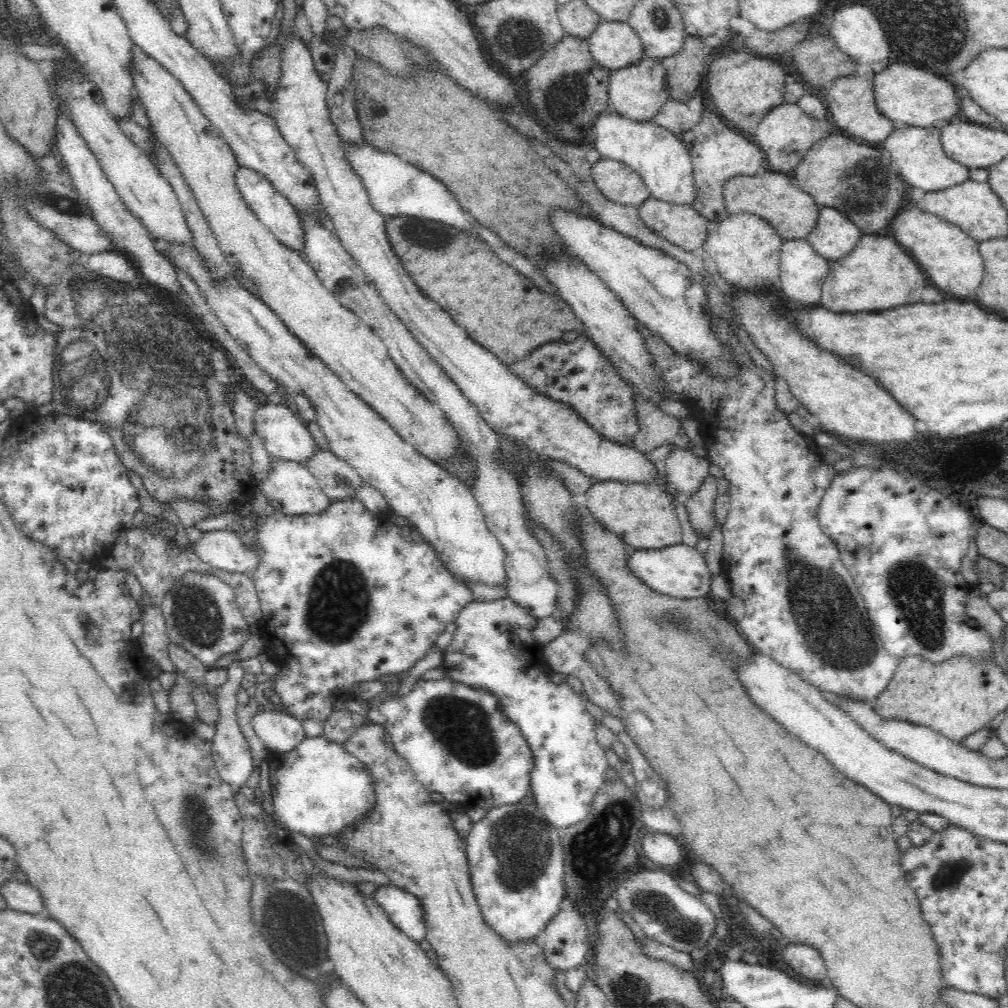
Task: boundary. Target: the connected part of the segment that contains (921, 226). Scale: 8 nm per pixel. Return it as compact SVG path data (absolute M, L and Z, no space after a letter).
M917 205L900 209L898 214L894 216L890 228L892 228L890 232L892 232L891 236L894 236L894 240L897 240L898 244L914 257L924 270L928 280L932 280L936 288L948 292L954 298L962 298L962 300L974 298L974 294L976 294L984 276L984 261L979 251L980 242L976 242L973 238L970 238L969 234L966 234L964 230L954 223L948 222L938 215L926 212L918 208Z

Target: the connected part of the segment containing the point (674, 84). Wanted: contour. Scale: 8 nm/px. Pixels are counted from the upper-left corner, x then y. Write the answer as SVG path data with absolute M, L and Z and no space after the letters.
M686 35L682 48L660 61L667 74L670 98L687 103L696 95L709 62L708 50L702 37Z

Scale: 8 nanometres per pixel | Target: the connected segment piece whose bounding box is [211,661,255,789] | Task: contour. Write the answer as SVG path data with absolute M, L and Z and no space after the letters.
M234 661L228 665L227 682L214 688L214 697L218 705L218 722L215 725L216 730L212 741L211 754L219 776L233 789L244 787L252 770L255 768L250 755L250 747L240 731L238 719L236 718L236 707L239 704L236 701L235 694L238 688L240 688L240 682L242 682L242 677L244 676L244 669L242 669L240 663L241 661Z

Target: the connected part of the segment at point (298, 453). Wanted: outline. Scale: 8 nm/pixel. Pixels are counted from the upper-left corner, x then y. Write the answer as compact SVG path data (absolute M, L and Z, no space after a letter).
M270 400L256 404L254 410L254 433L259 435L264 448L270 453L274 459L284 459L287 461L294 461L295 463L302 463L314 456L314 450L317 445L314 438L310 435L306 424L302 418L293 410L290 410L286 404L274 403Z

